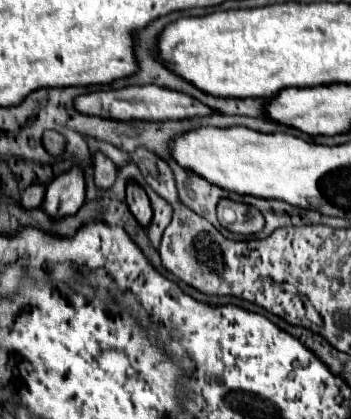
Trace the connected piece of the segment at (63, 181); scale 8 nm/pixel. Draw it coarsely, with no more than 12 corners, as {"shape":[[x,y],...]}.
{"shape":[[80,168],[46,186],[40,208],[54,220],[84,204]]}

